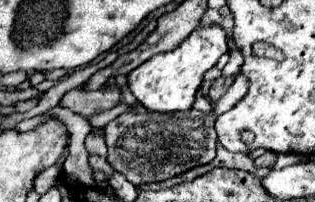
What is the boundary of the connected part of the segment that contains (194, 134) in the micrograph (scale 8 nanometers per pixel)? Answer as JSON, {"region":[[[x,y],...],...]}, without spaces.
{"region":[[[239,74],[231,88],[225,92],[223,98],[215,102],[213,112],[203,114],[199,110],[187,112],[171,112],[171,114],[157,114],[157,112],[125,112],[117,116],[113,122],[105,126],[105,142],[107,142],[107,160],[109,164],[123,174],[131,184],[141,186],[149,182],[161,182],[173,176],[179,176],[195,166],[203,166],[213,162],[215,158],[215,118],[235,106],[249,88],[247,76]]]}

